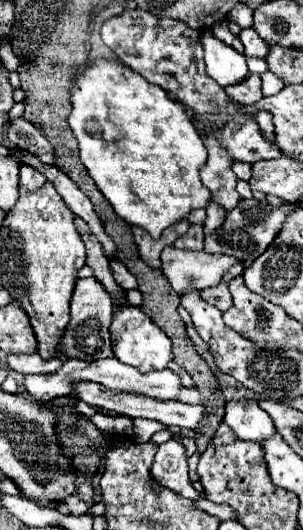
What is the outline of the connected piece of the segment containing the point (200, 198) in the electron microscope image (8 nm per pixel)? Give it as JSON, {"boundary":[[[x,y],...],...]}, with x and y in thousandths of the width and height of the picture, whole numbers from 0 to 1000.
{"boundary":[[[317,113],[284,121],[284,128],[257,140],[231,189],[238,215],[224,234],[264,272],[264,302],[403,415],[469,426],[515,453],[561,423],[620,411],[620,404],[647,392],[686,389],[693,362],[660,343],[660,317],[680,309],[686,294],[680,275],[620,208],[554,185],[548,170],[469,151],[469,143],[429,136],[429,128],[396,117]]]}

